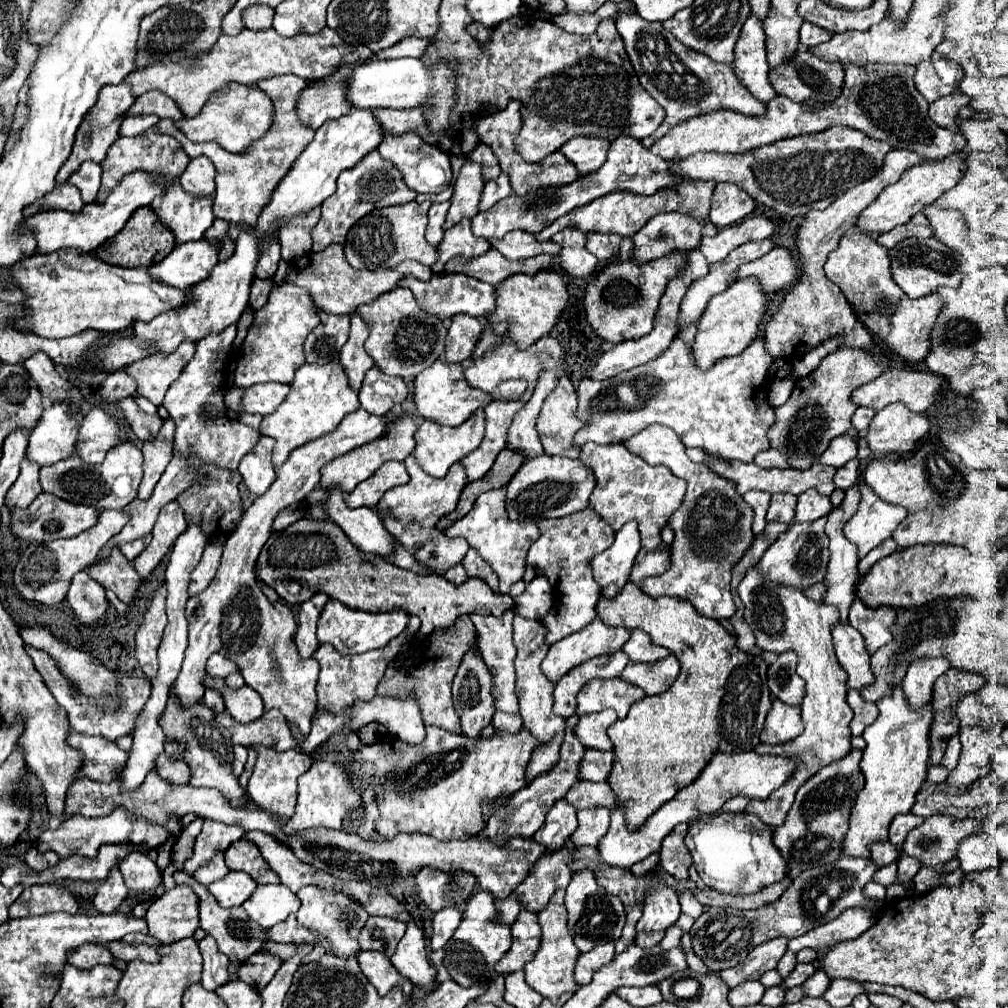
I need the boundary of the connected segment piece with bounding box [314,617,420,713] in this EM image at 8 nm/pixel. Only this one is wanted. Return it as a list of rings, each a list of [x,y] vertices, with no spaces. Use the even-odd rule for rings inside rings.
[[[410,617],[410,625],[400,637],[392,639],[384,649],[368,651],[362,655],[340,655],[336,649],[332,649],[332,645],[320,645],[320,649],[314,653],[314,659],[320,665],[320,677],[318,677],[318,685],[316,685],[318,709],[326,709],[330,713],[342,713],[346,707],[350,707],[358,699],[364,699],[364,701],[372,699],[376,695],[376,685],[384,677],[384,669],[386,669],[388,661],[394,659],[394,655],[408,641],[408,635],[416,633],[418,627],[420,627],[418,617]]]

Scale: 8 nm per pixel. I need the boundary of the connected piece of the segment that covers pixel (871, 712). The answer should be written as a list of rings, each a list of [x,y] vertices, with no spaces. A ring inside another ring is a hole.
[[[856,689],[848,691],[848,705],[852,705],[852,711],[854,711],[854,719],[850,725],[852,735],[862,735],[864,727],[868,727],[876,721],[878,707],[876,707],[876,703],[862,699],[862,695]]]

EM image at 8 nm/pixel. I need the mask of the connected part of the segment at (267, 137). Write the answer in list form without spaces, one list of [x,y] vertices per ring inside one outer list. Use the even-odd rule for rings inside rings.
[[[278,75],[270,79],[262,79],[256,83],[260,91],[264,91],[272,105],[274,105],[274,121],[270,129],[264,133],[262,139],[252,143],[250,149],[244,153],[232,154],[222,149],[215,141],[204,143],[192,143],[181,132],[174,129],[174,121],[162,119],[158,123],[158,129],[170,133],[172,137],[182,145],[190,158],[200,155],[208,157],[218,169],[216,175],[216,195],[214,195],[214,215],[220,219],[226,219],[230,223],[250,223],[256,225],[262,209],[270,203],[274,189],[278,187],[280,179],[290,171],[292,163],[298,159],[298,155],[306,149],[306,145],[314,139],[312,129],[304,129],[296,117],[296,97],[306,87],[306,81],[296,75]],[[258,177],[258,179],[254,179]]]

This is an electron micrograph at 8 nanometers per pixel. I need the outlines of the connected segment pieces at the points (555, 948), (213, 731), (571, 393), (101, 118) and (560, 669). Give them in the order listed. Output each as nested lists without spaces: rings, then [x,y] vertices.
[[[558,889],[552,895],[548,907],[538,913],[538,921],[540,921],[540,927],[542,927],[544,941],[542,941],[540,953],[536,953],[534,961],[530,961],[524,967],[524,973],[526,973],[528,985],[532,985],[538,993],[542,993],[546,999],[550,999],[550,1001],[556,1003],[560,999],[560,995],[564,995],[564,993],[576,993],[580,989],[580,985],[574,979],[574,967],[576,967],[576,959],[580,957],[580,951],[576,949],[576,945],[572,941],[572,935],[568,933],[568,927],[566,927],[564,889]]]
[[[170,693],[168,709],[164,711],[164,717],[160,719],[160,725],[162,725],[168,741],[170,739],[176,739],[176,741],[184,741],[186,743],[186,757],[184,757],[184,761],[192,769],[192,777],[190,777],[190,785],[192,787],[214,787],[234,807],[248,805],[246,789],[240,787],[238,777],[234,777],[234,773],[232,773],[232,761],[234,761],[232,737],[230,737],[228,729],[224,729],[222,725],[216,725],[216,719],[214,719],[212,709],[204,707],[202,703],[194,705],[190,709],[182,709],[178,705],[176,697]]]
[[[558,373],[558,385],[548,395],[536,419],[536,431],[548,455],[578,459],[580,447],[574,445],[574,433],[582,427],[576,413],[576,389],[566,373]]]
[[[120,83],[120,85],[110,85],[104,87],[100,91],[100,101],[96,103],[96,109],[92,109],[92,113],[88,113],[88,117],[84,117],[78,133],[76,133],[76,141],[72,147],[72,153],[68,157],[68,161],[62,165],[56,181],[58,183],[66,183],[70,179],[72,173],[76,173],[80,169],[80,165],[84,161],[94,161],[100,163],[106,157],[106,151],[110,149],[110,145],[118,139],[118,131],[120,131],[120,123],[124,119],[124,113],[132,107],[134,97],[130,93],[130,85],[128,83]]]
[[[596,617],[588,627],[584,627],[584,631],[572,633],[572,635],[568,635],[568,637],[564,637],[562,641],[554,643],[554,645],[550,647],[544,663],[542,663],[542,671],[544,671],[544,675],[546,675],[552,683],[556,683],[560,677],[564,677],[570,669],[578,667],[580,663],[590,661],[590,659],[594,659],[594,657],[598,657],[598,655],[604,655],[604,653],[620,651],[620,649],[624,647],[624,643],[628,641],[628,637],[630,637],[630,631],[624,631],[622,627],[606,627],[606,625]]]

